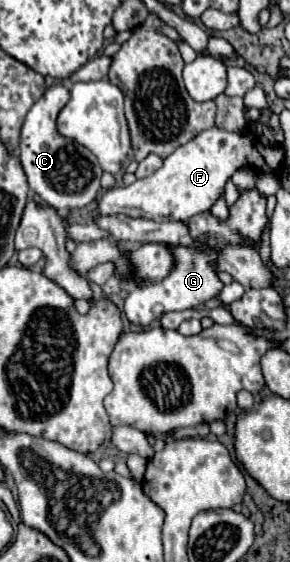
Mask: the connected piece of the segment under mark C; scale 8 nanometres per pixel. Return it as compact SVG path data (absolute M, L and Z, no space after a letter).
M62 83L48 87L48 91L28 111L18 145L18 159L26 173L30 189L60 213L68 213L92 203L100 191L102 177L102 167L96 161L96 155L80 143L62 137L56 129L58 113L68 103L68 97L70 93Z

